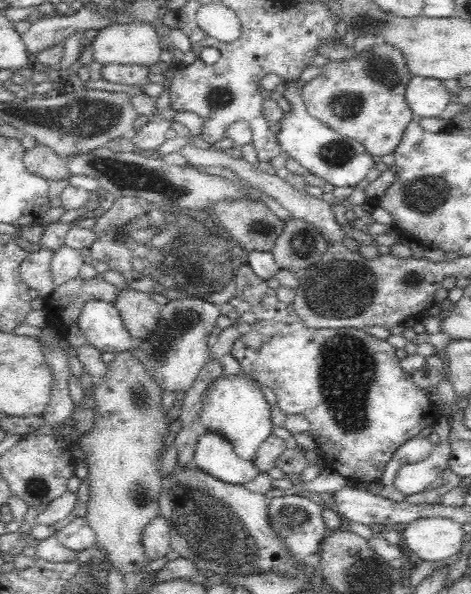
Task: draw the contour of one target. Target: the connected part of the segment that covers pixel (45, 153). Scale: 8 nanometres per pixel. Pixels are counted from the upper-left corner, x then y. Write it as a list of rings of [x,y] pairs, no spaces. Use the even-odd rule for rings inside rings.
[[[42,143],[26,151],[24,162],[27,170],[51,182],[65,179],[70,175],[69,160]]]

